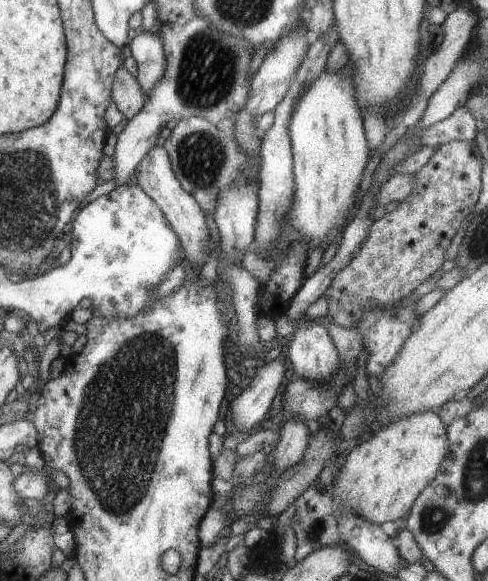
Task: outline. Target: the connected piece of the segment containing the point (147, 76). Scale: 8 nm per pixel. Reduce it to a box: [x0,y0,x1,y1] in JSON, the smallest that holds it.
[126,31,165,96]

